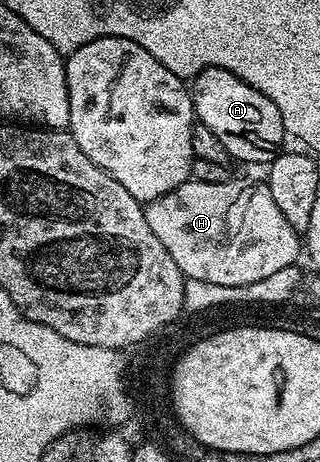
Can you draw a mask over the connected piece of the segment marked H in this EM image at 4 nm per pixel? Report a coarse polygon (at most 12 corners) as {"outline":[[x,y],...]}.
{"outline":[[189,179],[147,202],[185,278],[242,287],[297,264],[267,183]]}

